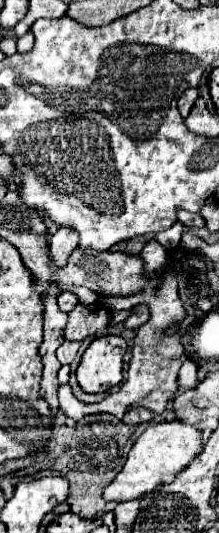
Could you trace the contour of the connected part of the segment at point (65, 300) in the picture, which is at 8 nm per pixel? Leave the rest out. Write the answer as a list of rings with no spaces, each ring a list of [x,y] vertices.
[[[61,292],[59,294],[59,308],[63,310],[63,312],[69,312],[69,310],[73,310],[75,306],[77,306],[77,296],[73,294],[73,292]]]

